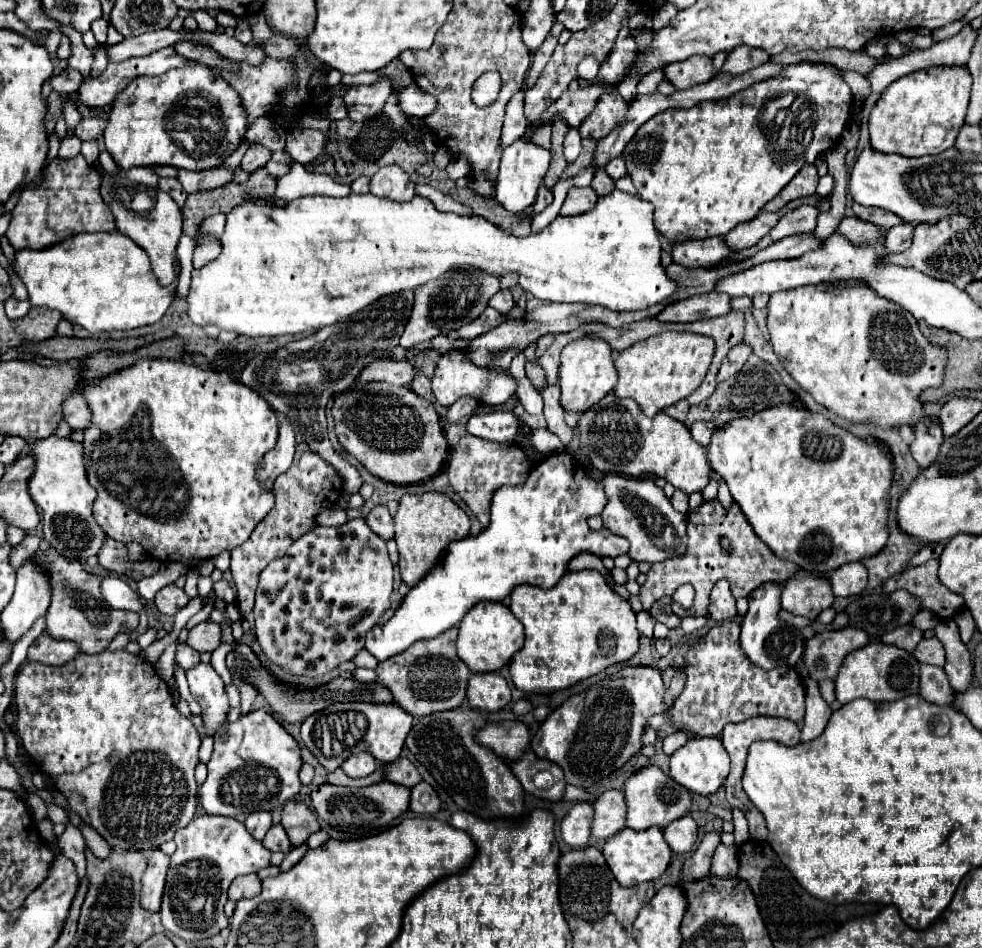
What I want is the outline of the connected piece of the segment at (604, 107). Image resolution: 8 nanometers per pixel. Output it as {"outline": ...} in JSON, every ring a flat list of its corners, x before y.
{"outline":[[606,93,588,117,588,121,580,125,580,135,590,139,602,139,616,127,616,121,620,121,624,113,628,113,628,105,626,101,622,101,620,93]]}

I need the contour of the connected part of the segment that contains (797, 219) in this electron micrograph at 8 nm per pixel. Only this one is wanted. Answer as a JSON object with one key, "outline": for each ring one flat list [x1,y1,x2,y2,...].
{"outline":[[802,205,790,213,786,213,780,219,780,225,776,225,776,229,772,229,770,237,774,241,780,241,784,237,790,235,800,235,800,233,812,233,816,227,816,219,818,219,818,209,810,207,810,205]]}

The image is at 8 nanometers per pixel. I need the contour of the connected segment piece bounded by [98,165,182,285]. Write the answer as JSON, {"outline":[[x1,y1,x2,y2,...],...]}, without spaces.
{"outline":[[98,165,98,173,102,177,100,195,102,201,112,209,116,229,146,249,156,279,162,285,170,285,178,277,174,267,174,255,178,239,182,235,180,207,172,197,168,197,168,193,164,193,158,187,158,175,150,167,132,167,132,169,118,169,116,173,106,173,102,165]]}

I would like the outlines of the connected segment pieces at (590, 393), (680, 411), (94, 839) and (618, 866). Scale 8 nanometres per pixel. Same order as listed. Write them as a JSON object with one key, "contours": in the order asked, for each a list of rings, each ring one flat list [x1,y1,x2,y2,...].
{"contours":[[[584,337,580,341,574,341,572,345,566,345,562,349,560,357,560,405,564,411,584,413,590,407,594,407,602,397,606,397,618,381,618,373,614,369,612,361,612,349,604,345,602,341]],[[682,399,682,401,678,401,676,405,672,405,672,407,664,409,664,413,666,413,666,415,670,415,670,417,674,417,674,419,678,419,678,421,684,421,684,419,686,419,688,409,690,409,688,401,686,401,686,399]],[[82,825,82,829,84,829,84,837,86,837,86,843,88,843,88,847,92,849,92,853,98,857,98,859,106,859,108,855,110,855,110,845,90,827,90,825]],[[650,827,646,831,622,829,616,835,612,835,612,839,606,841,602,853,604,853,614,877,624,887,632,887,632,885,638,885,644,881,656,881,666,871,666,867,672,859,672,849,664,841,660,827]]]}

